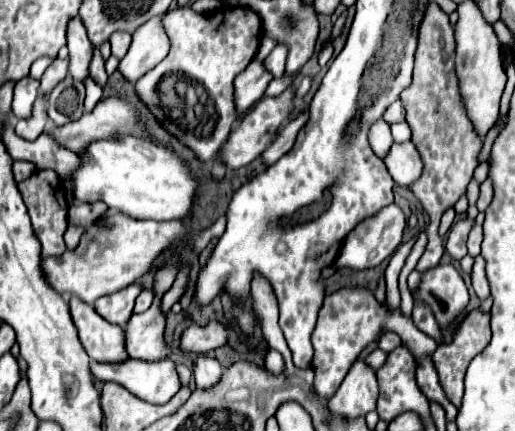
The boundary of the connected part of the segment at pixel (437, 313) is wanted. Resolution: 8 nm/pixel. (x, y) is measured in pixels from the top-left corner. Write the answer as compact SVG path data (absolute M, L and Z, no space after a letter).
M438 264L422 272L422 282L414 296L430 306L440 328L452 326L466 312L470 300L468 288L452 264Z

